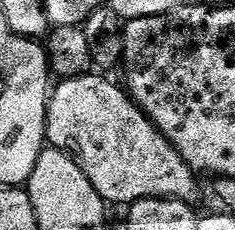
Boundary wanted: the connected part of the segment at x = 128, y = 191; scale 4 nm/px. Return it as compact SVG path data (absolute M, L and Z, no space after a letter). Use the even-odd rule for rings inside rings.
M105 75L66 77L52 86L45 116L45 136L54 149L66 153L83 175L91 179L91 187L110 206L128 207L135 201L170 197L176 201L192 202L197 193L197 181L189 165L177 154L174 147L145 117L133 98L120 84L108 81Z

